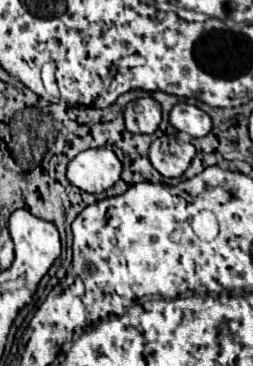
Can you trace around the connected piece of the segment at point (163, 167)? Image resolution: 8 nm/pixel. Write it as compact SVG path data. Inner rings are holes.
M162 134L150 144L150 162L166 178L180 178L190 166L194 154L194 146L176 134Z

